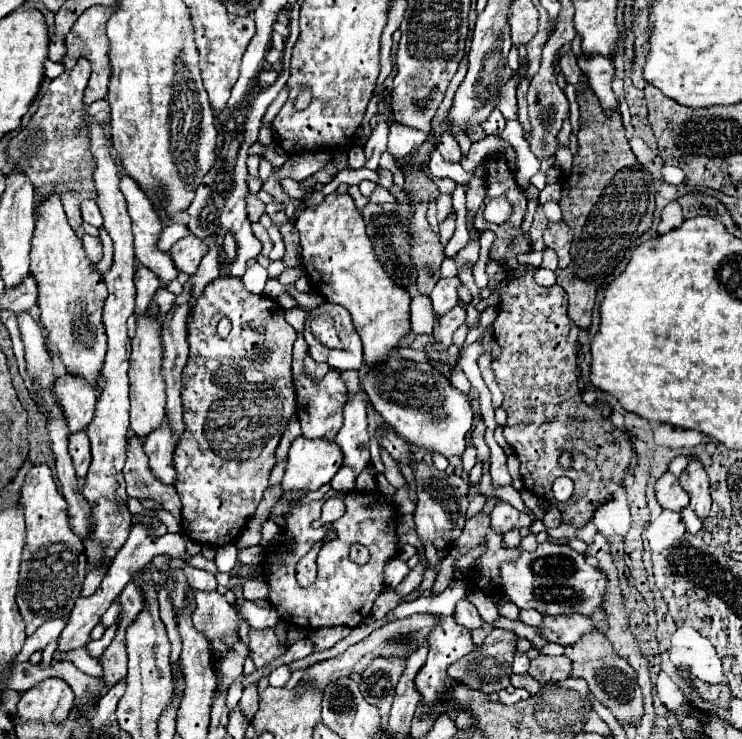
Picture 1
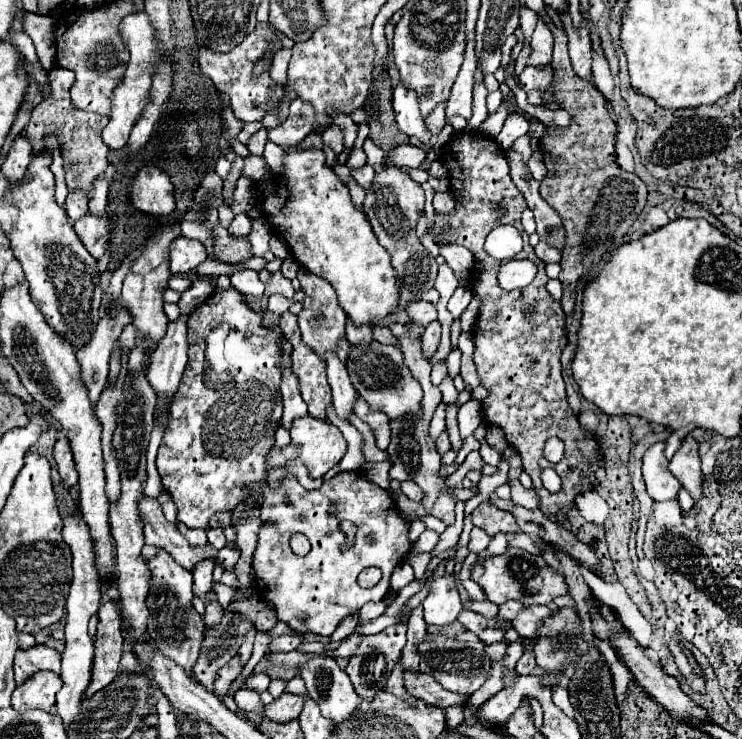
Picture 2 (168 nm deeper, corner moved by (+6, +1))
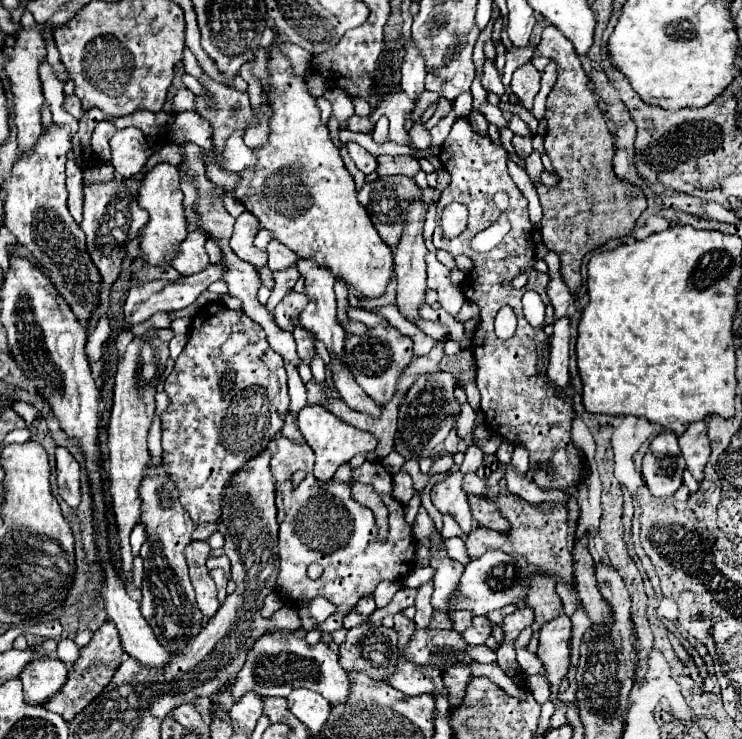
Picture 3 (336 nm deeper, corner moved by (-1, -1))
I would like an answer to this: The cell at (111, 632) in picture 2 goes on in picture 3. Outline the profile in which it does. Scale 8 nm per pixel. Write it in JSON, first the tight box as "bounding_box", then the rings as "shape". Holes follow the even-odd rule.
{"bounding_box":[44,620,122,722],"shape":[[[106,620],[92,636],[92,642],[84,648],[80,648],[80,658],[76,660],[74,668],[68,672],[68,680],[64,684],[64,688],[52,698],[48,700],[48,704],[44,704],[44,708],[58,712],[66,722],[70,722],[80,710],[84,710],[104,688],[106,684],[112,680],[112,676],[116,674],[120,662],[122,662],[122,646],[120,646],[120,636],[116,632],[116,626]]]}

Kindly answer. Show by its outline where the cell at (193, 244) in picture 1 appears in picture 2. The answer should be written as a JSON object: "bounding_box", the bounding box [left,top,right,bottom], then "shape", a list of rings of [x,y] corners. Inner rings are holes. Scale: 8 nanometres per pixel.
{"bounding_box":[171,238,207,274],"shape":[[[175,238],[171,242],[171,272],[185,274],[195,270],[207,258],[205,246],[191,238]]]}

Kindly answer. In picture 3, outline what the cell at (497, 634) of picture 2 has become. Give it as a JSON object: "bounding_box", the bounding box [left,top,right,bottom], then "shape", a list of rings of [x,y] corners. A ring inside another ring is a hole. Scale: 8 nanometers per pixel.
{"bounding_box":[462,616,490,646],"shape":[[[474,616],[472,626],[462,636],[464,640],[468,640],[470,646],[486,644],[486,640],[490,638],[490,622],[486,620],[486,616]]]}

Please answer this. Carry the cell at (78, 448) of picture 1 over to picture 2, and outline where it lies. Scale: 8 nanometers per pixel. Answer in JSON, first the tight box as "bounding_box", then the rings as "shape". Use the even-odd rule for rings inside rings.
{"bounding_box":[53,438,77,488],"shape":[[[59,438],[55,442],[55,452],[53,458],[57,462],[57,470],[61,476],[61,482],[65,488],[71,488],[77,484],[77,470],[75,470],[75,462],[73,462],[73,454],[71,454],[71,446],[65,438]]]}

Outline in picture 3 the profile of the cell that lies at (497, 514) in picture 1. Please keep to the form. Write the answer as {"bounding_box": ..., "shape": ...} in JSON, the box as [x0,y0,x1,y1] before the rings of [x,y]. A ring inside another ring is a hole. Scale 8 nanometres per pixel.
{"bounding_box":[468,496,510,532],"shape":[[[468,496],[468,502],[470,502],[470,510],[472,510],[472,516],[474,520],[484,526],[484,528],[490,528],[490,530],[496,530],[496,532],[508,532],[510,530],[510,522],[500,514],[498,506],[492,504],[492,502],[486,502],[484,498],[480,496]]]}

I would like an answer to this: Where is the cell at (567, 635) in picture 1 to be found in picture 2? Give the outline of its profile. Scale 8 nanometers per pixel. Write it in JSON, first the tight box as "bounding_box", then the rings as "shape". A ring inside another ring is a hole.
{"bounding_box":[511,606,551,638],"shape":[[[527,606],[511,620],[511,626],[517,630],[521,638],[537,638],[537,628],[549,614],[551,610],[547,606]]]}

